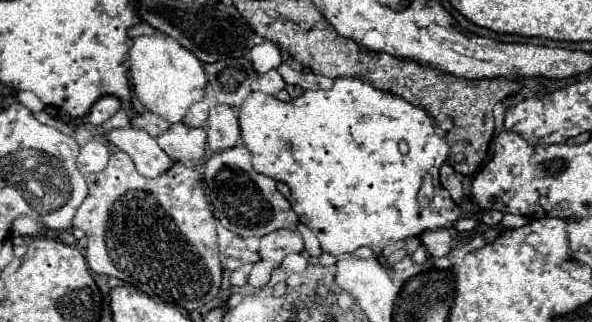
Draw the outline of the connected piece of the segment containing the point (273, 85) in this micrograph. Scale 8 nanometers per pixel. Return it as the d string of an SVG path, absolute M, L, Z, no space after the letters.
M275 69L269 71L269 73L265 73L263 77L255 79L255 89L261 91L261 93L267 93L267 95L275 95L275 93L281 91L283 87L285 87L285 83L283 83L281 75L279 75Z

